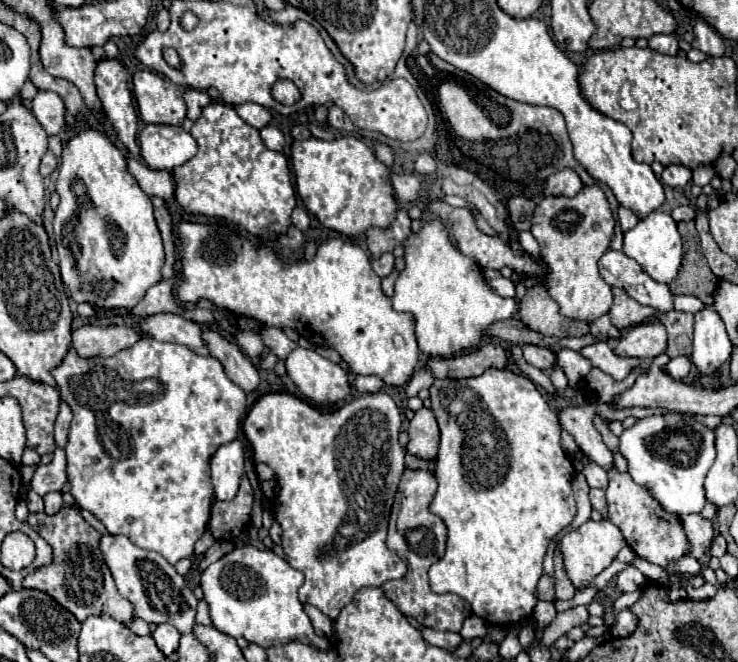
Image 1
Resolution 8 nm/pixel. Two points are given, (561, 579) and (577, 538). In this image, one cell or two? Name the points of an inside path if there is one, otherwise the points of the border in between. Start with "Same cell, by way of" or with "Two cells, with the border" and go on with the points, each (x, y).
Two cells, with the border (555, 549), (557, 549), (561, 553), (565, 574), (568, 576), (568, 579), (570, 579), (570, 581), (574, 584), (574, 587), (577, 590)

